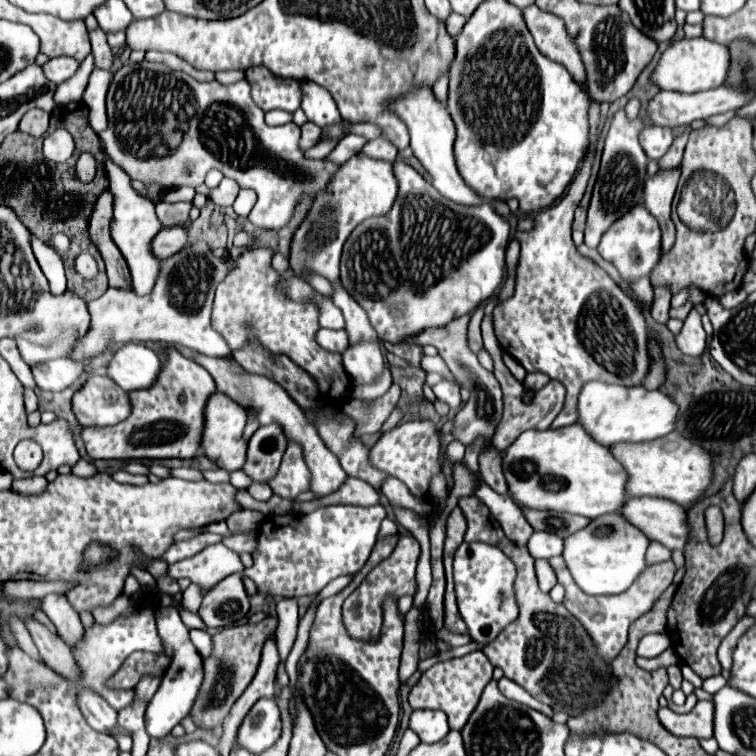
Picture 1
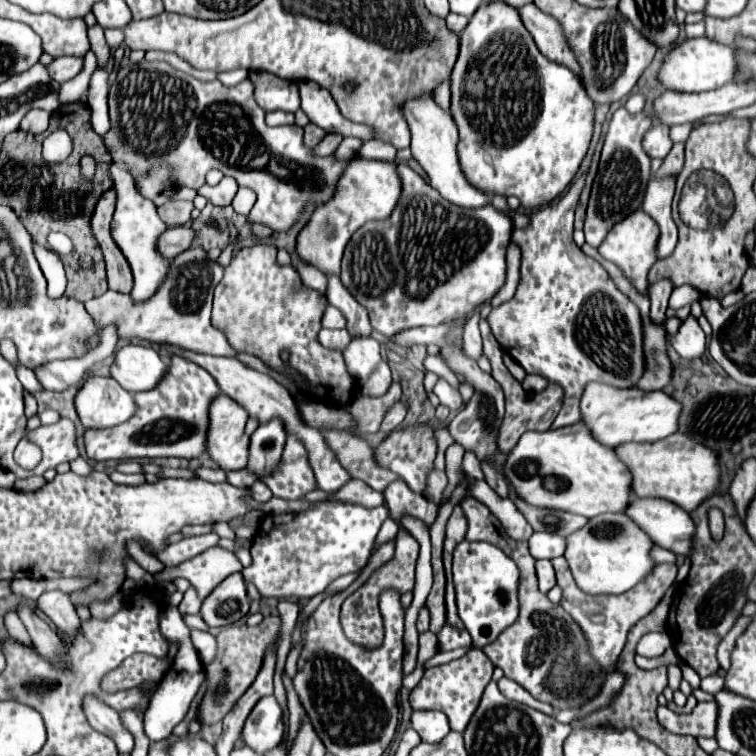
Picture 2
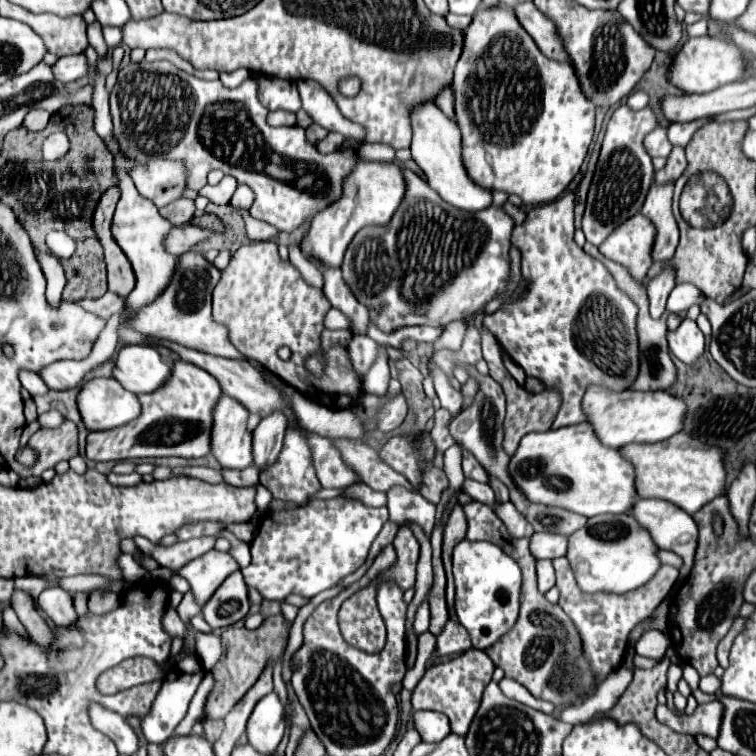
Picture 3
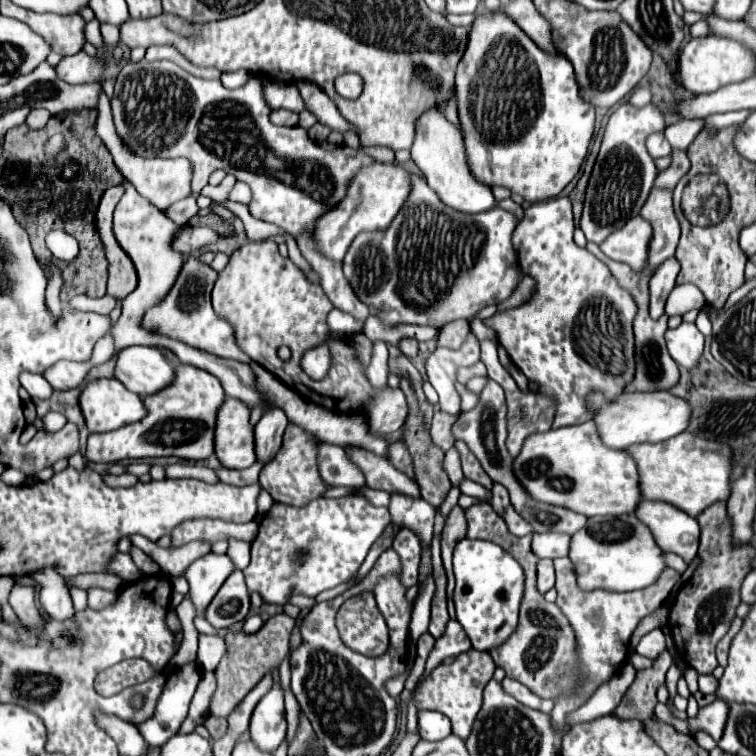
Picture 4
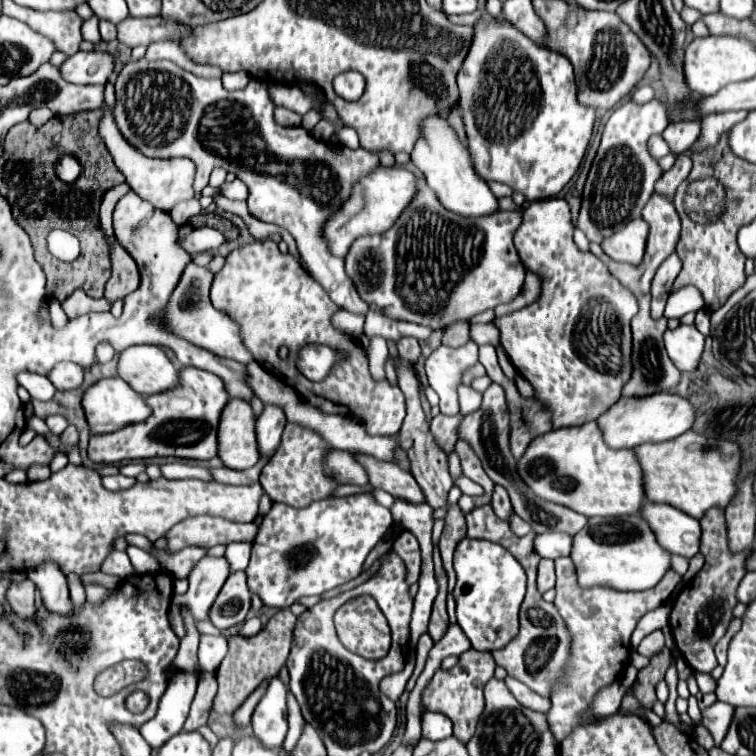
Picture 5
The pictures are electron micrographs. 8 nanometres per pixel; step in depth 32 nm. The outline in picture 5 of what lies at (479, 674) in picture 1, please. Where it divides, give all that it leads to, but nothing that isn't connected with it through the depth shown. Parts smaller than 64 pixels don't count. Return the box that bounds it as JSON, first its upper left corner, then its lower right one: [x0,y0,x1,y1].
[422,648,494,744]

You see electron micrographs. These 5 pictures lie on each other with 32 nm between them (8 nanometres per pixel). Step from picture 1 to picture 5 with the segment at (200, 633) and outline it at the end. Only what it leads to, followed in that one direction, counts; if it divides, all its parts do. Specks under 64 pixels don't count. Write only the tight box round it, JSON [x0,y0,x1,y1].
[198,636,228,672]

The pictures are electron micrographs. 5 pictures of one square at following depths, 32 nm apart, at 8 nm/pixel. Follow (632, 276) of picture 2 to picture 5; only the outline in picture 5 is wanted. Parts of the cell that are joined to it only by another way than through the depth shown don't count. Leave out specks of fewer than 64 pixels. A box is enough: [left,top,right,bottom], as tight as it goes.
[602,218,650,264]

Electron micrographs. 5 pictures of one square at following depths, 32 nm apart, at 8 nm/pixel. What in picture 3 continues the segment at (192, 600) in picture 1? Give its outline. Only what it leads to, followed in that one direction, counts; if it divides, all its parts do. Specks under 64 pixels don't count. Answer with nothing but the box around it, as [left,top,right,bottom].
[176,590,200,626]

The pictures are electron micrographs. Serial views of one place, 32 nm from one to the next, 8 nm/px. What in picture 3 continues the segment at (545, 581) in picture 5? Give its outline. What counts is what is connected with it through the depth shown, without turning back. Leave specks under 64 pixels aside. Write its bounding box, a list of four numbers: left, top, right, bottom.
[536,560,554,594]

